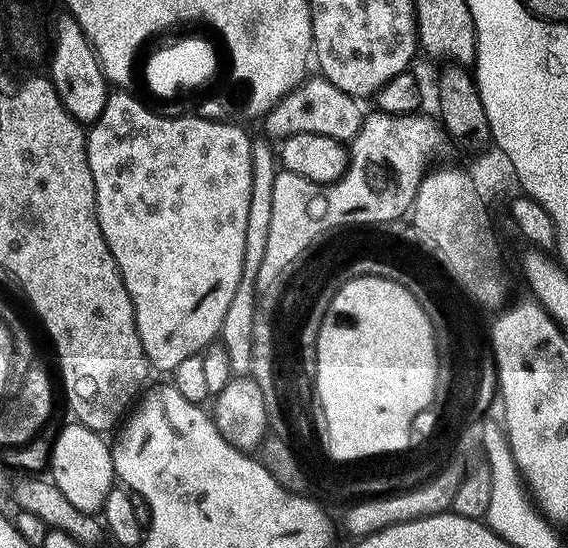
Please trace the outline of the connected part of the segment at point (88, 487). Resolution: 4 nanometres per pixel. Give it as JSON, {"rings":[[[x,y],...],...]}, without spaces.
{"rings":[[[69,421],[69,424],[60,432],[56,432],[53,440],[53,455],[49,459],[48,470],[53,471],[51,481],[63,493],[63,497],[67,497],[67,501],[71,501],[71,505],[75,505],[75,509],[97,513],[102,510],[109,496],[109,492],[114,490],[115,476],[113,474],[113,452],[110,444],[104,443],[102,436],[96,431],[87,429],[79,422]]]}

